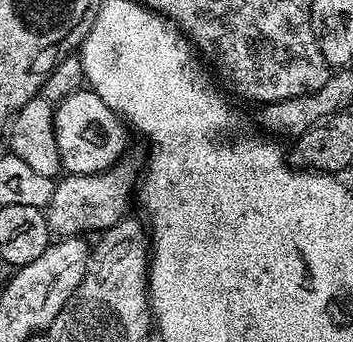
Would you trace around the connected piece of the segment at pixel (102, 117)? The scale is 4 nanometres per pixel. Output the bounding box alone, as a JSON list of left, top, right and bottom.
[55,87,129,174]

